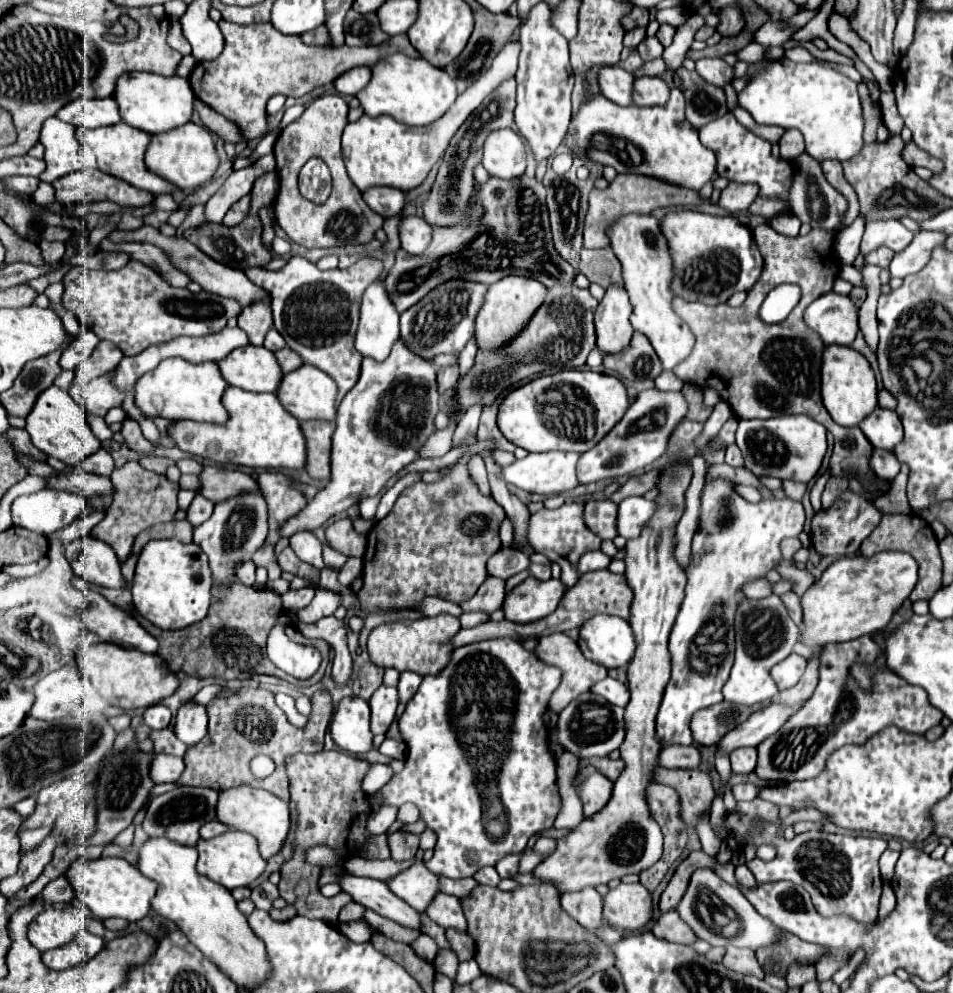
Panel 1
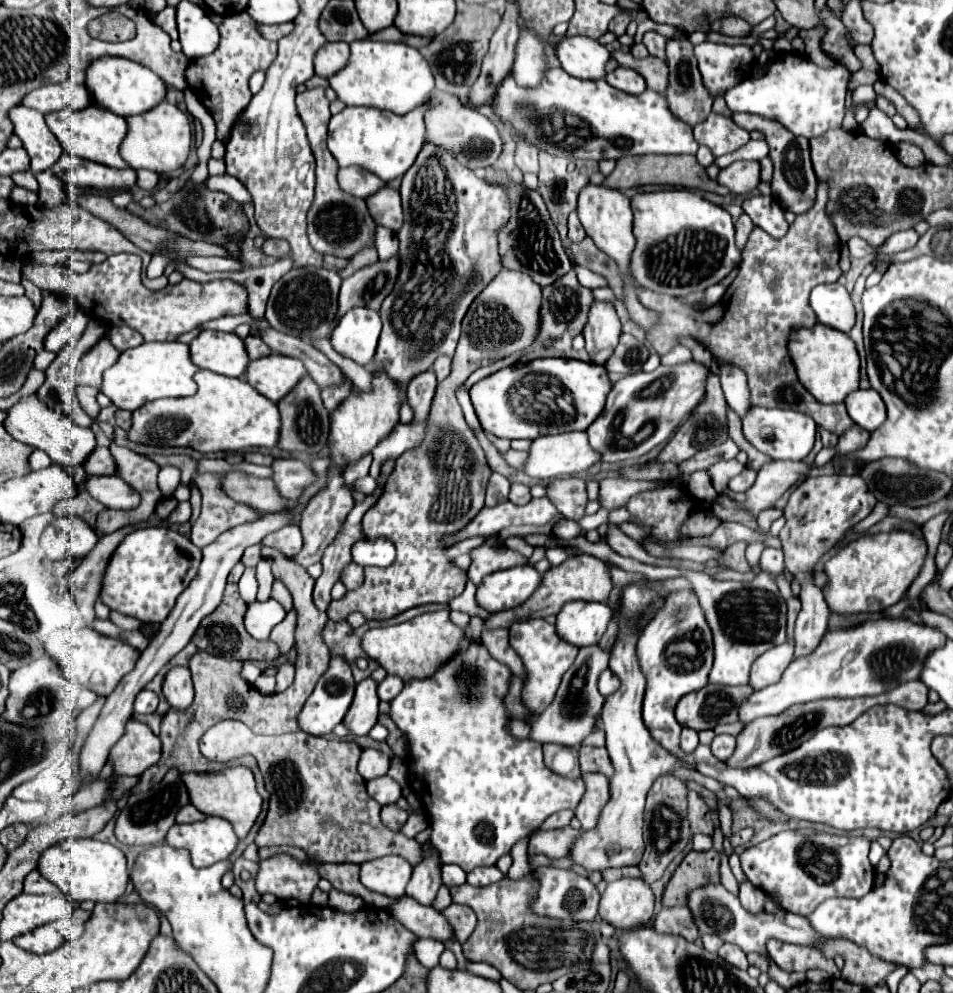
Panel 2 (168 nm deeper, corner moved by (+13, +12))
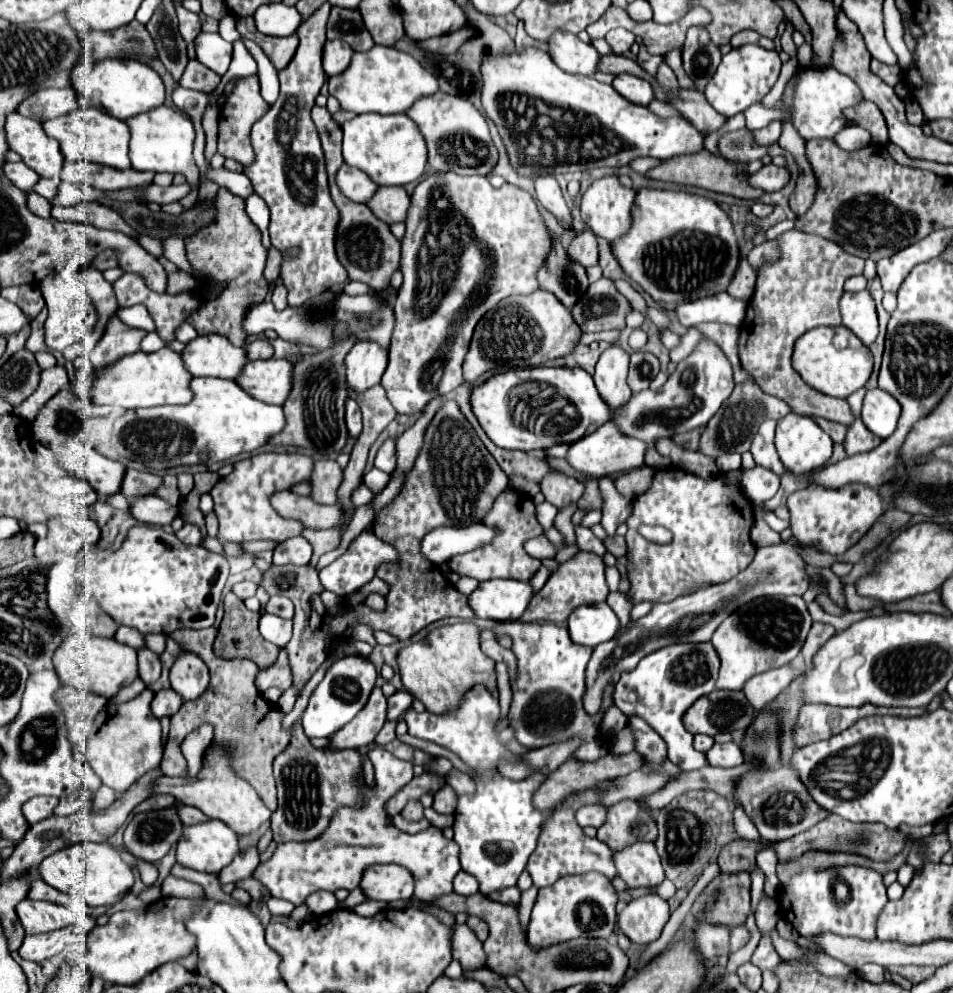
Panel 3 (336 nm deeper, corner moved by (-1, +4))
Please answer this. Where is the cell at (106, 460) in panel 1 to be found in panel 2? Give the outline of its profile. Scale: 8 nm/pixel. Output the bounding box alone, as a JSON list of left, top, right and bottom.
[84,448,116,474]

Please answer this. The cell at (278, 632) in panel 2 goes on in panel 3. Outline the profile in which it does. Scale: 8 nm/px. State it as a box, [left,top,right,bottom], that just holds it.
[256,650,292,692]

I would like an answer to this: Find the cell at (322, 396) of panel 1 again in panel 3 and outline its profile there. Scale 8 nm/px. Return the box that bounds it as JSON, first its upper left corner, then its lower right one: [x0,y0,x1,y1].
[236,358,292,406]

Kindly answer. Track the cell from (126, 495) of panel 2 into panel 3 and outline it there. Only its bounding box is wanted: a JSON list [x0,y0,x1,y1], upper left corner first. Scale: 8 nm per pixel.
[130,494,180,526]

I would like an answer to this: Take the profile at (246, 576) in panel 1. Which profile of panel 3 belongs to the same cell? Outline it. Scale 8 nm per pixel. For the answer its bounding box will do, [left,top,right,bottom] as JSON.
[232,582,256,600]

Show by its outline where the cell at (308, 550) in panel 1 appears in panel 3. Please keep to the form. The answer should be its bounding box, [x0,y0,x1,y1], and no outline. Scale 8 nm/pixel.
[274,536,312,566]

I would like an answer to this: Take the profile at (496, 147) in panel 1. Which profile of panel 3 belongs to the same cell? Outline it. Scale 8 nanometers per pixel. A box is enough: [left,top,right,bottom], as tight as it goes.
[408,92,498,176]

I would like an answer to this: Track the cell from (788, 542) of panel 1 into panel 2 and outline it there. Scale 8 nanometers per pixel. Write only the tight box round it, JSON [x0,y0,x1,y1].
[758,508,782,534]

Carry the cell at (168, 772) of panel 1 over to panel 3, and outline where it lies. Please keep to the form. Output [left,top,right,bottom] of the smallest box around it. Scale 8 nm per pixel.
[86,688,162,794]

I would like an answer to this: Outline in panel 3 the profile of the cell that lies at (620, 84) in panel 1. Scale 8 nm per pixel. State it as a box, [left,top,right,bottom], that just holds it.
[548,30,600,76]

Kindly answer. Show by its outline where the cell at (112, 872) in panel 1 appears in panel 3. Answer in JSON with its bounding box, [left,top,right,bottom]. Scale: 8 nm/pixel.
[38,842,134,906]

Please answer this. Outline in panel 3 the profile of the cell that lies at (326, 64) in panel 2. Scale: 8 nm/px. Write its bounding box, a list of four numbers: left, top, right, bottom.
[322,40,352,76]

